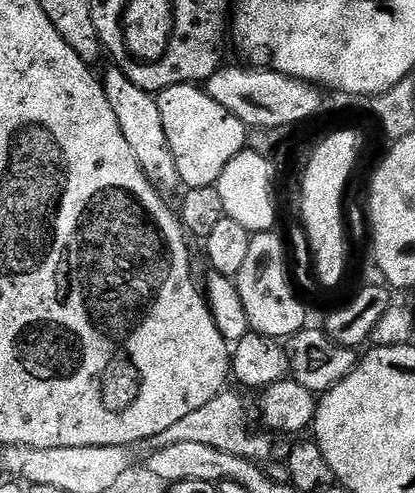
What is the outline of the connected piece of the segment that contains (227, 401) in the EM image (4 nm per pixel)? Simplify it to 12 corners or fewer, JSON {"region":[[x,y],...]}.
{"region":[[232,390],[148,440],[149,452],[203,442],[254,462],[273,444],[253,432]]}

